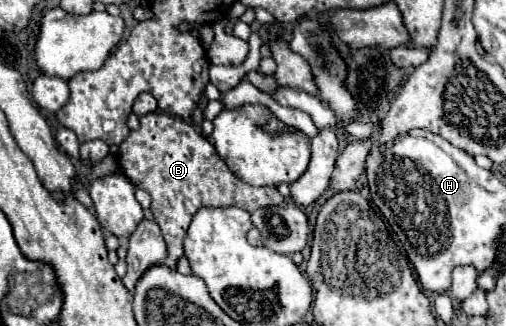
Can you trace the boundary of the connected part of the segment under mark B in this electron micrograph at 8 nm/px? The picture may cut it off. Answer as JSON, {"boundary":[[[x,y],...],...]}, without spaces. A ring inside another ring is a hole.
{"boundary":[[[151,112],[141,116],[141,126],[129,132],[127,140],[119,146],[117,156],[123,174],[141,190],[151,194],[151,212],[159,224],[165,244],[169,268],[177,268],[179,258],[183,258],[183,238],[187,234],[191,218],[201,208],[221,208],[239,206],[247,212],[257,208],[283,204],[283,196],[273,186],[251,186],[237,178],[227,164],[219,158],[215,146],[199,134],[191,124],[181,118],[173,118],[163,112]]]}

